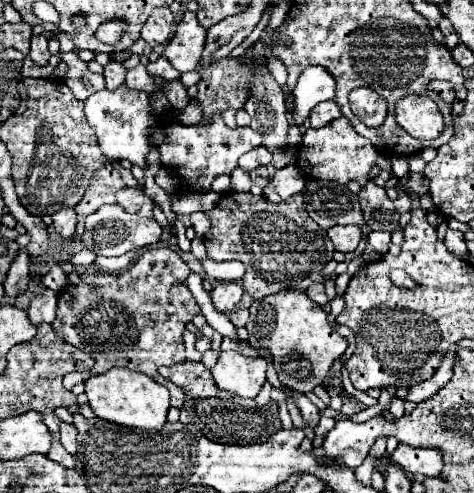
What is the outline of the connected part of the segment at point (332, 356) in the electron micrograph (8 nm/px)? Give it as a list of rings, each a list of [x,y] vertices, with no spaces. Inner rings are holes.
[[[288,289],[266,295],[250,305],[250,319],[246,323],[248,343],[252,347],[268,347],[278,379],[294,391],[308,393],[324,383],[332,363],[346,351],[346,337],[338,335],[328,323],[324,309],[314,303],[304,291]]]

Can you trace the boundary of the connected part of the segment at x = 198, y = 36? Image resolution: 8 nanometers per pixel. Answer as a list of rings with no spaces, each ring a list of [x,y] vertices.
[[[186,11],[174,39],[164,49],[164,57],[174,69],[186,73],[196,69],[202,57],[202,45],[206,45],[206,27],[200,25],[196,13]]]

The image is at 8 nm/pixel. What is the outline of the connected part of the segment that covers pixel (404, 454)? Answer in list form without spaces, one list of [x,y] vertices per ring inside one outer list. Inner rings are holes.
[[[400,443],[390,455],[392,463],[402,465],[408,473],[422,473],[426,477],[436,477],[442,471],[442,457],[436,449],[410,447]]]

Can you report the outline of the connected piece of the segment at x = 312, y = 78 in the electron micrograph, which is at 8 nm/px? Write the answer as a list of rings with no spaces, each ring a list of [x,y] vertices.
[[[310,65],[310,69],[304,69],[298,85],[294,87],[294,97],[296,97],[296,115],[294,123],[302,125],[302,121],[310,115],[312,107],[320,101],[334,99],[334,77],[326,73],[320,65]]]

